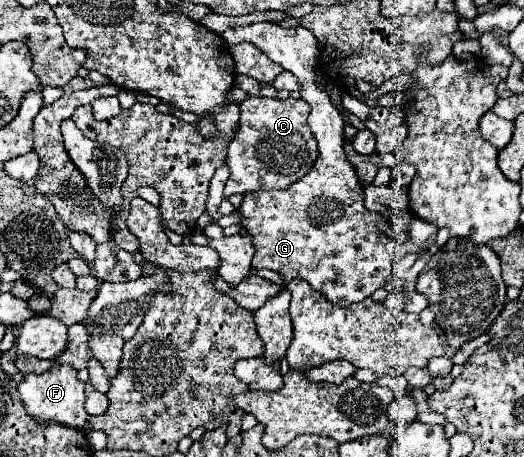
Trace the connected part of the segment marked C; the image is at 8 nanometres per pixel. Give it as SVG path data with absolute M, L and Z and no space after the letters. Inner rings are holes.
M237 74L235 84L249 84L251 90L249 96L239 102L241 126L227 148L227 166L231 170L231 176L225 184L223 196L229 198L231 194L289 188L311 170L319 156L317 140L307 126L307 116L311 108L307 108L305 100L279 100L257 96L259 82L243 74Z

